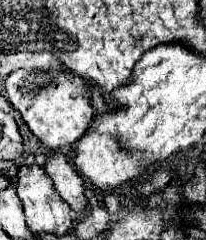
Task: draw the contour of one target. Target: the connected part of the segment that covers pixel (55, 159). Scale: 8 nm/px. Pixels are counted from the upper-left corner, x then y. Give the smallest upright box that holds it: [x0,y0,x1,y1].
[45,152,89,214]

